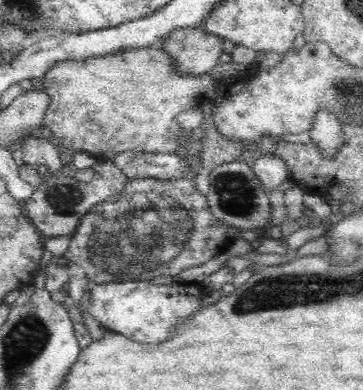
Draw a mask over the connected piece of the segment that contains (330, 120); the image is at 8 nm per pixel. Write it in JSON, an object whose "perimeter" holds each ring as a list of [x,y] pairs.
{"perimeter":[[[320,107],[313,118],[314,124],[310,129],[311,140],[316,142],[317,147],[325,158],[334,158],[340,150],[340,146],[346,142],[344,128],[338,118],[330,109]]]}

